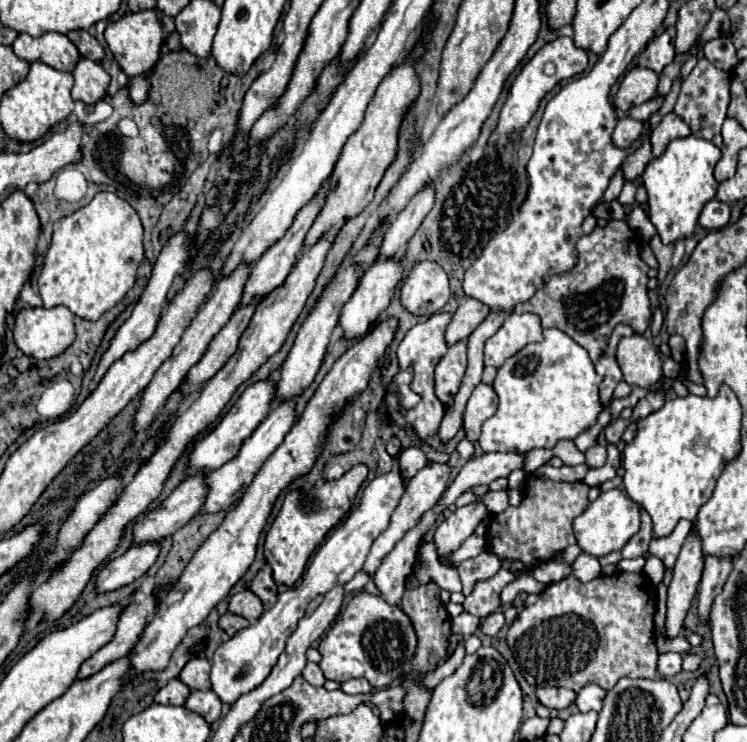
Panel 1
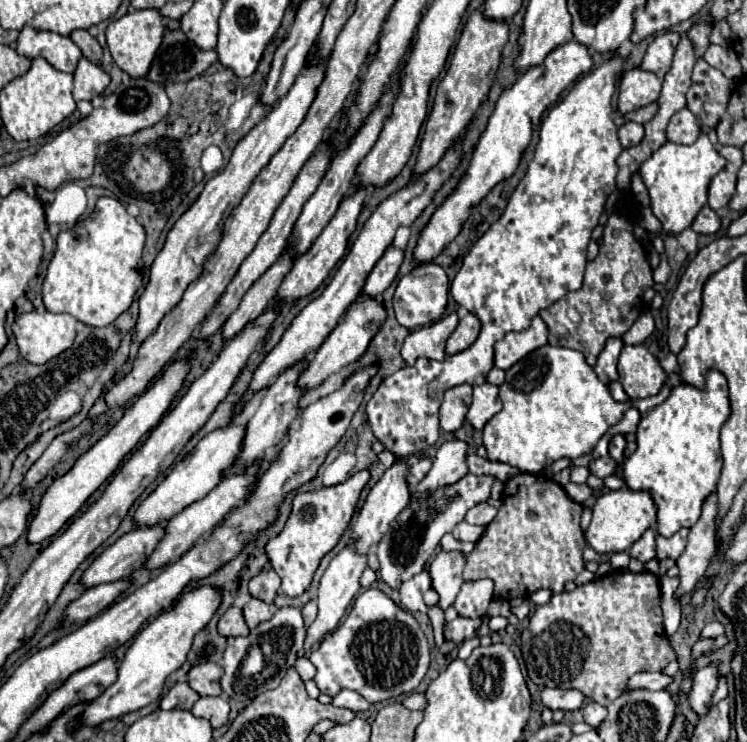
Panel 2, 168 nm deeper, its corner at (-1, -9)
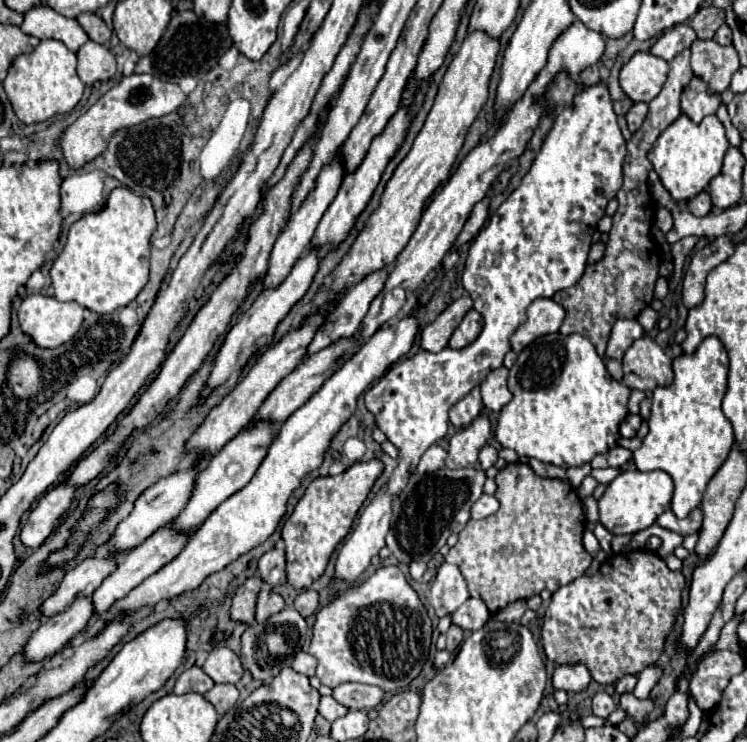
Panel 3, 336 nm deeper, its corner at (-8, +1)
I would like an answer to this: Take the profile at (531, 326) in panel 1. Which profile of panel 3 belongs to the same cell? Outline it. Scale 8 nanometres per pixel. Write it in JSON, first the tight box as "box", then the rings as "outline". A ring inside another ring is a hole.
{"box":[512,298,566,352],"outline":[[[536,298],[528,308],[528,320],[512,334],[512,350],[522,352],[536,336],[560,330],[566,310],[552,298]]]}

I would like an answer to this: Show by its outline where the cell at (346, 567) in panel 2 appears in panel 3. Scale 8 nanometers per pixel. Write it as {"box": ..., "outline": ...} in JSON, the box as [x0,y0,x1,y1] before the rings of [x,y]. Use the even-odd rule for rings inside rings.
{"box":[334,486,394,582],"outline":[[[382,486],[380,492],[374,496],[374,500],[358,516],[354,530],[342,542],[342,548],[340,548],[340,554],[336,560],[336,574],[334,574],[336,578],[354,582],[370,566],[372,556],[376,556],[380,552],[380,548],[386,544],[384,538],[386,538],[386,532],[390,530],[390,522],[392,522],[392,500],[394,500],[394,496],[386,492],[386,486]]]}

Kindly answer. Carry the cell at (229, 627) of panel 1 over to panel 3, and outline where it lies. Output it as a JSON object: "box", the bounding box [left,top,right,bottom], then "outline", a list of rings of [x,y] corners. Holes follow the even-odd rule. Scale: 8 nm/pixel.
{"box":[230,576,262,624],"outline":[[[258,576],[248,578],[234,594],[232,598],[232,610],[230,616],[232,620],[252,624],[254,622],[254,612],[256,612],[256,596],[262,588],[262,580]]]}

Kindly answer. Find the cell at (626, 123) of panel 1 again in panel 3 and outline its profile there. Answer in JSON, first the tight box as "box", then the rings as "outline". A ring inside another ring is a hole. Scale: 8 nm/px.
{"box":[626,102,648,132],"outline":[[[636,102],[636,104],[628,110],[626,122],[628,122],[630,132],[636,132],[636,130],[642,126],[646,114],[648,114],[648,104],[646,104],[646,102]]]}

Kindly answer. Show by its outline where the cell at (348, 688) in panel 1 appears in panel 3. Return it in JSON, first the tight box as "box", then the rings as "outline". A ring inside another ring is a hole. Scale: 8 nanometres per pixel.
{"box":[332,684,384,710],"outline":[[[342,684],[334,688],[332,698],[346,708],[372,710],[382,704],[384,690],[378,686],[368,686],[368,684]]]}

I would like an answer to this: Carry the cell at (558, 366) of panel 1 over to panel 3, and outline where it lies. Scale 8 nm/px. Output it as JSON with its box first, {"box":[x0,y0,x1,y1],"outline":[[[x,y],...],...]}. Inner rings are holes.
{"box":[496,332,642,468],"outline":[[[556,332],[536,338],[518,354],[516,364],[510,368],[508,388],[514,398],[498,416],[496,440],[504,448],[516,450],[518,456],[536,458],[560,468],[576,468],[590,462],[596,454],[606,454],[612,446],[622,446],[634,452],[642,445],[642,440],[638,437],[626,439],[618,432],[620,422],[628,414],[626,404],[630,398],[630,388],[622,382],[616,382],[608,374],[604,360],[596,354],[592,342],[588,342],[588,338],[580,334],[564,336]]]}

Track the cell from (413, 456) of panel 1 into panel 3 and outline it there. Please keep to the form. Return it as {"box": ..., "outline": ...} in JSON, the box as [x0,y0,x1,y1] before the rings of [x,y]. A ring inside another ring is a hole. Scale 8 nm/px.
{"box":[418,444,446,474],"outline":[[[432,444],[420,458],[420,464],[418,464],[418,472],[420,474],[426,474],[426,472],[432,472],[432,470],[440,470],[444,466],[444,460],[446,460],[446,450],[438,444]]]}

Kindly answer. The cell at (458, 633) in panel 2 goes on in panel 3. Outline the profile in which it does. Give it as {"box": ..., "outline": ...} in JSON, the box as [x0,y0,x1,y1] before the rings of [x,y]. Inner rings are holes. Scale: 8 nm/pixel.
{"box":[446,626,464,654],"outline":[[[450,626],[450,630],[448,630],[448,634],[446,634],[446,650],[450,652],[450,654],[454,654],[456,652],[456,648],[460,646],[460,642],[462,642],[462,638],[464,638],[464,632],[458,628],[458,626]]]}

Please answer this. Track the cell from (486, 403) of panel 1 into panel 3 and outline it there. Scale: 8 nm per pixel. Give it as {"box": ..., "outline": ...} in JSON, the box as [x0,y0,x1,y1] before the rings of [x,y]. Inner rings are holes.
{"box":[480,368,512,410],"outline":[[[496,368],[488,374],[488,378],[482,382],[480,390],[482,390],[482,402],[488,410],[502,410],[502,406],[506,406],[512,400],[512,394],[506,386],[508,380],[508,368]]]}

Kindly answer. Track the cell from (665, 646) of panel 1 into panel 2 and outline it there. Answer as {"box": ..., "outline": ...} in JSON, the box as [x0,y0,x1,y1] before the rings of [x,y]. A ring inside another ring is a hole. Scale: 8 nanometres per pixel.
{"box":[691,638,713,660],"outline":[[[707,638],[699,640],[692,647],[691,655],[693,660],[696,660],[702,655],[707,655],[712,652],[711,648],[713,647],[713,638]]]}

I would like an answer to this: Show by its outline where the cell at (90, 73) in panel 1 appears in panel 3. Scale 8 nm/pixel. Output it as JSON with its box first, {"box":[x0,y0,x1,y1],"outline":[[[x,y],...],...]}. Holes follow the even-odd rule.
{"box":[76,40,116,86],"outline":[[[88,40],[84,46],[80,46],[76,56],[78,56],[78,76],[86,86],[92,86],[94,82],[106,82],[116,72],[114,54],[98,42]]]}

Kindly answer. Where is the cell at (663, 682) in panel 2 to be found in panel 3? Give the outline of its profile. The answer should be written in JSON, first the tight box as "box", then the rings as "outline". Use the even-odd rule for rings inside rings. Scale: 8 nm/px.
{"box":[616,674,638,694],"outline":[[[626,674],[624,678],[620,678],[620,680],[616,682],[616,692],[618,692],[618,694],[632,692],[632,690],[634,690],[634,686],[636,686],[636,682],[638,682],[638,678],[636,678],[636,676],[632,676],[632,674]]]}

